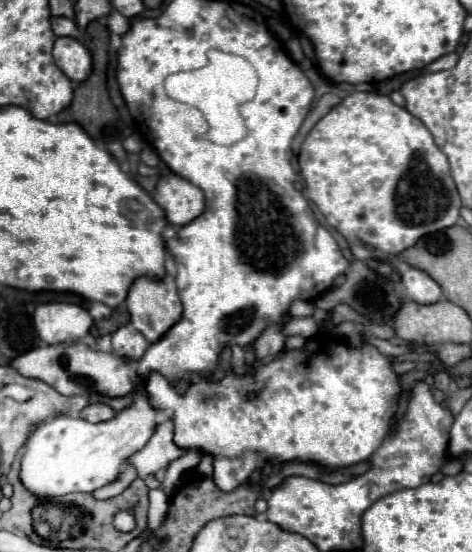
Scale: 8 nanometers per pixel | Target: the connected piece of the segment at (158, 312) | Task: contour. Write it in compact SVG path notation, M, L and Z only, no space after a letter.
M164 276L162 280L150 280L150 278L138 278L126 298L126 306L130 312L130 324L152 344L156 340L160 340L160 336L164 336L164 332L168 332L168 328L172 328L172 324L176 324L176 320L180 320L182 316L182 304L176 292L176 284L172 276Z

